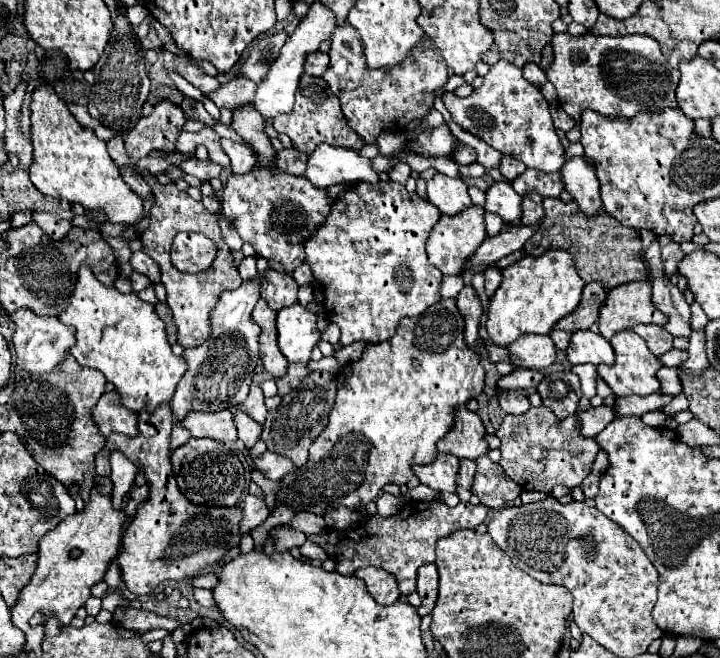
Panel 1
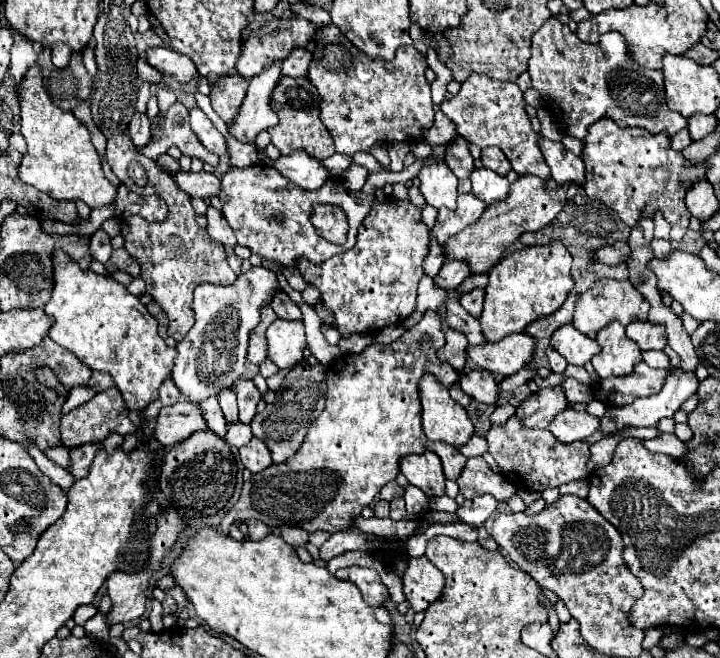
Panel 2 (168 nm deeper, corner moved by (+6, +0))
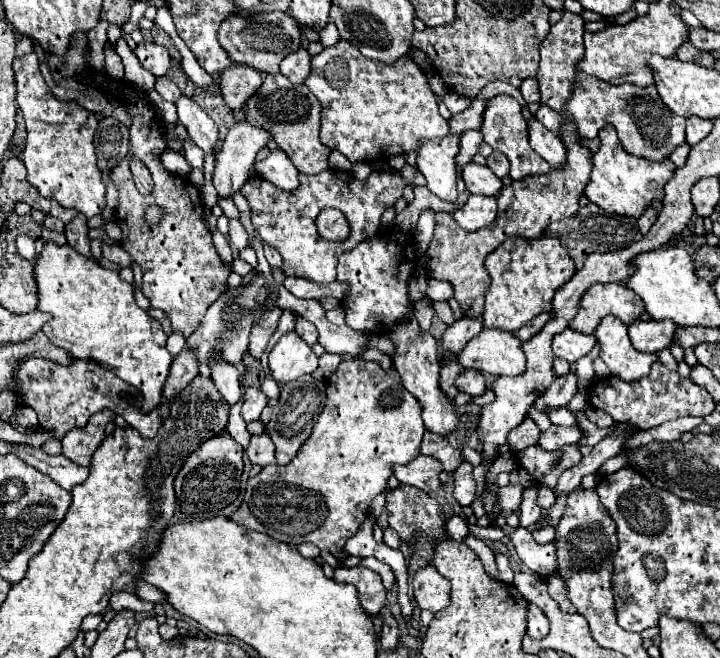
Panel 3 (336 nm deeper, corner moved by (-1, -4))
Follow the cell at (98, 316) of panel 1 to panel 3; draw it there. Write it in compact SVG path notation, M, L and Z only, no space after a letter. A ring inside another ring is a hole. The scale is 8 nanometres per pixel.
M54 242L44 244L44 250L34 264L34 272L36 272L36 286L38 286L38 310L52 314L52 320L48 320L48 324L44 324L42 328L48 340L58 348L70 352L70 356L74 356L76 360L98 362L114 370L116 376L120 376L122 380L142 390L144 394L142 412L152 412L154 408L158 408L162 386L172 364L172 354L166 350L166 334L162 330L162 324L150 318L146 310L136 306L132 294L134 286L124 282L118 276L118 272L102 268L98 262L78 254L68 244L58 246Z

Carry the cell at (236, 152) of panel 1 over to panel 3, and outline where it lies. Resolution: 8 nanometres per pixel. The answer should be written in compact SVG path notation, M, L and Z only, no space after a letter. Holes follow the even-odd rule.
M180 96L176 100L176 108L180 122L184 124L196 146L200 146L206 154L212 154L218 140L218 126L214 124L214 120L190 96Z

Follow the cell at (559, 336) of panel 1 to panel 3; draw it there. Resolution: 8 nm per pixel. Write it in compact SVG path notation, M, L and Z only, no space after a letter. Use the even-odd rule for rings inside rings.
M568 372L566 376L558 376L554 380L548 392L544 392L540 400L536 400L534 408L538 408L544 414L550 414L556 408L562 408L562 406L566 408L574 398L574 394L578 394L578 376L574 372Z

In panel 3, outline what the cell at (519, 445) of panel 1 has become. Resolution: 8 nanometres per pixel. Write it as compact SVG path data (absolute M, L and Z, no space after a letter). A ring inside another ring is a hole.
M564 446L558 452L544 452L542 448L526 448L516 454L516 462L520 468L530 472L530 476L548 488L554 488L560 474L574 466L580 460L580 450L576 446Z

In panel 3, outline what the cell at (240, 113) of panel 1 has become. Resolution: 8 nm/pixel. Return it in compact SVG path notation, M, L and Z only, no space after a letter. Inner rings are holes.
M232 64L220 74L220 90L226 106L232 112L240 112L246 100L260 88L262 74L256 68L248 68L246 64Z

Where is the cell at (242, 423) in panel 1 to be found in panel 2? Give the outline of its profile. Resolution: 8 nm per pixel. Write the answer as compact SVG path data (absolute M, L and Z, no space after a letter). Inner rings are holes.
M225 390L219 394L219 406L223 410L225 422L227 424L237 424L237 400L235 400L235 392L233 390Z

